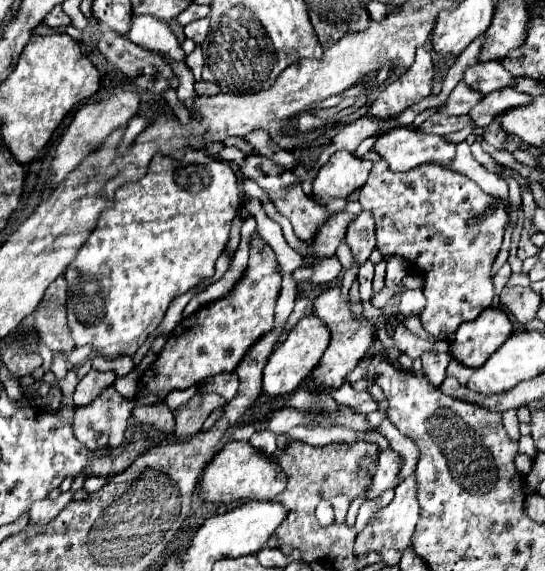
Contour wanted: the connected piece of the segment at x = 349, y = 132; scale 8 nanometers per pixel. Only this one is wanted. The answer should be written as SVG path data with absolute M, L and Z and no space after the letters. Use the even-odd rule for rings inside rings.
M363 116L347 126L343 126L337 136L325 146L323 154L319 156L317 164L315 164L315 170L319 170L319 166L323 166L331 154L335 154L337 150L349 150L349 152L355 152L355 148L367 138L367 136L373 136L373 132L379 130L379 126L385 122L385 118L373 118L373 116Z

